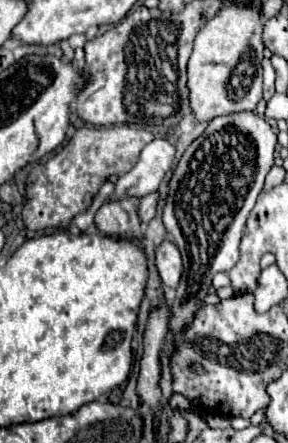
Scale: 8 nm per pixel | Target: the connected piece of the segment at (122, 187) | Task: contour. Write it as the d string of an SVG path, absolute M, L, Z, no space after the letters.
M166 138L152 140L140 154L136 166L120 176L116 182L116 190L112 192L110 200L120 200L126 196L142 198L150 192L156 192L164 174L170 170L174 162L174 146Z

